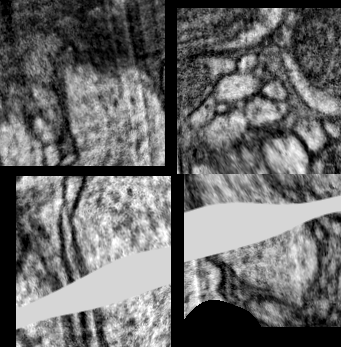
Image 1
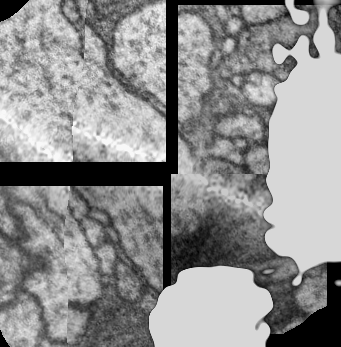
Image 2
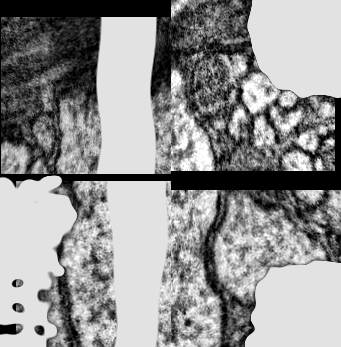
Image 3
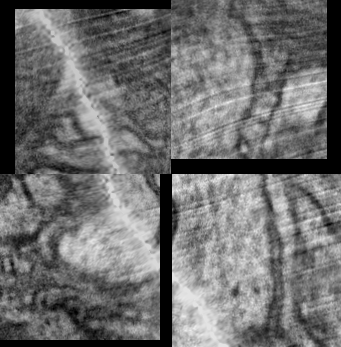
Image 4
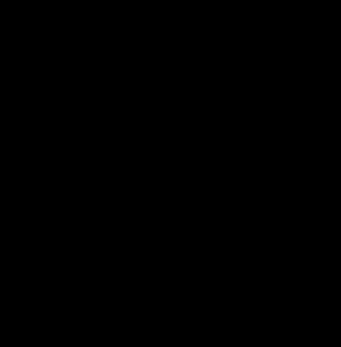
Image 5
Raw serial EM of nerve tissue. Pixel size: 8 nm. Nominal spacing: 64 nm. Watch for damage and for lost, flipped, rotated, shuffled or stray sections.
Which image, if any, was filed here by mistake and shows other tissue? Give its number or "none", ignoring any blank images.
none

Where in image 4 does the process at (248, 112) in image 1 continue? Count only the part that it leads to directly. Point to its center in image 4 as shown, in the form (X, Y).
(74, 156)

